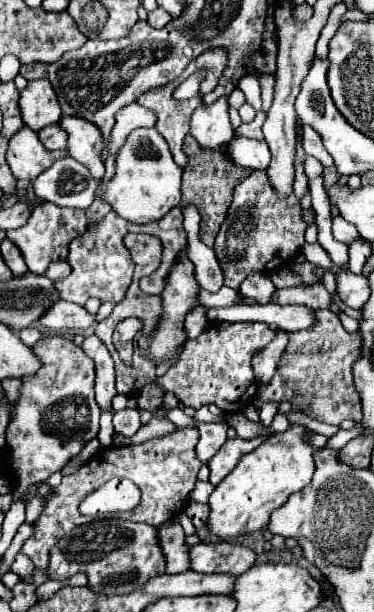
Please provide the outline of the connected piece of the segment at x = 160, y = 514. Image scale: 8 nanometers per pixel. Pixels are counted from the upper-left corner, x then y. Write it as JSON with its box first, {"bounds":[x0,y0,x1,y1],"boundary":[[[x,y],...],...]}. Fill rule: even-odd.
{"bounds":[21,428,203,570],"boundary":[[[177,428],[175,432],[155,438],[143,444],[131,444],[131,446],[111,446],[103,448],[97,458],[89,460],[81,470],[75,474],[63,478],[61,486],[47,498],[47,506],[39,520],[35,522],[33,536],[23,544],[21,552],[25,552],[33,564],[39,570],[47,568],[49,560],[49,548],[67,532],[71,532],[79,524],[91,522],[89,518],[83,518],[79,514],[79,504],[85,496],[89,496],[93,490],[103,486],[111,478],[131,478],[139,490],[141,490],[141,502],[131,512],[113,514],[113,518],[127,518],[133,522],[145,522],[151,526],[161,526],[175,514],[179,514],[187,506],[189,492],[193,490],[197,482],[197,472],[203,466],[203,462],[195,456],[195,446],[199,442],[199,430],[189,428]]]}

